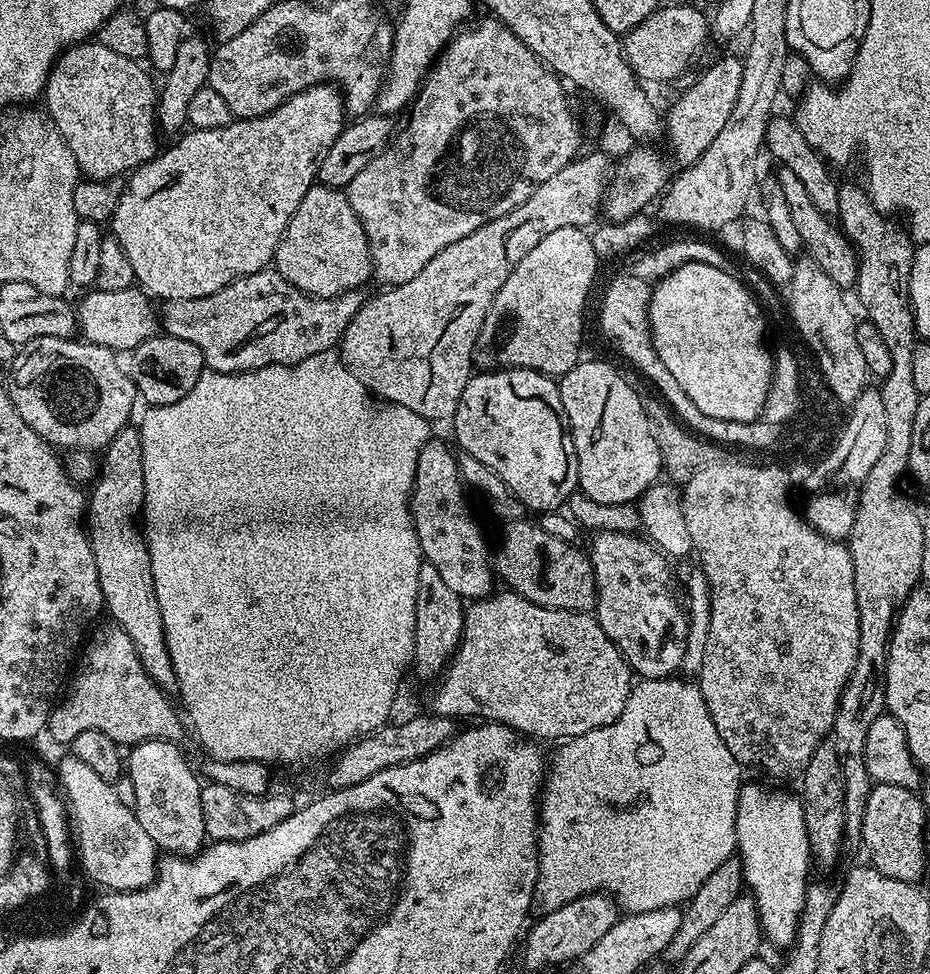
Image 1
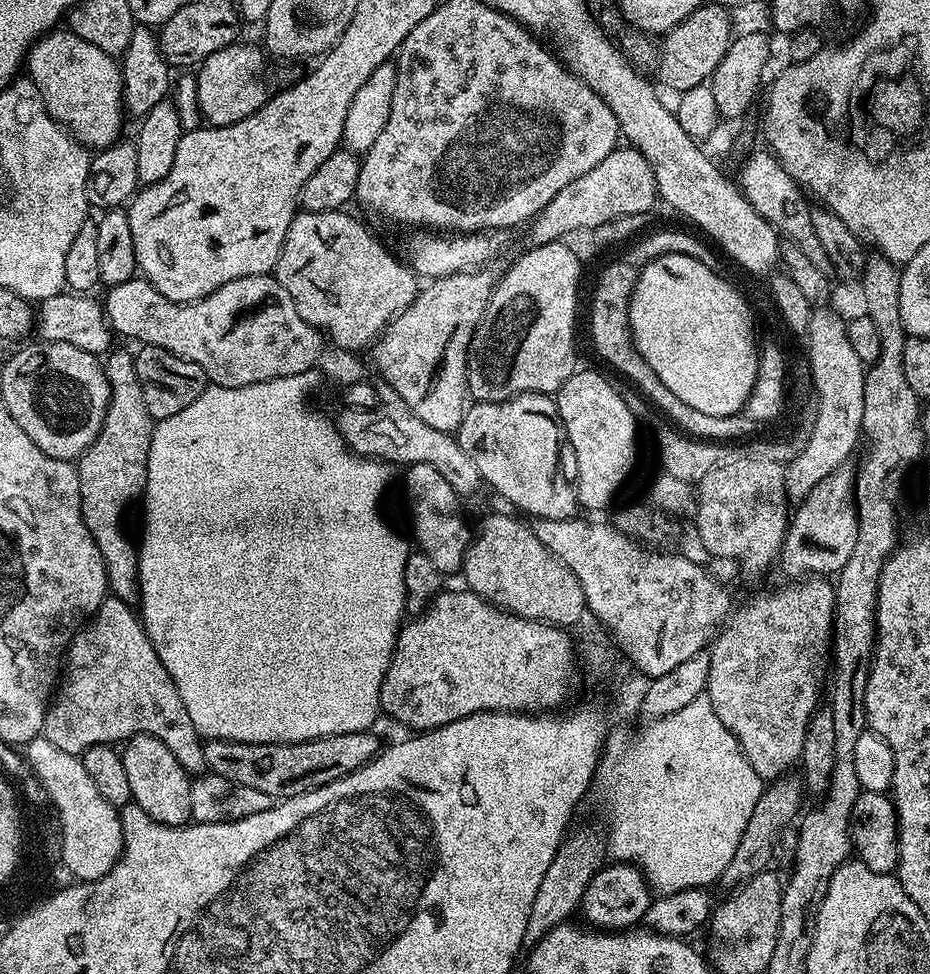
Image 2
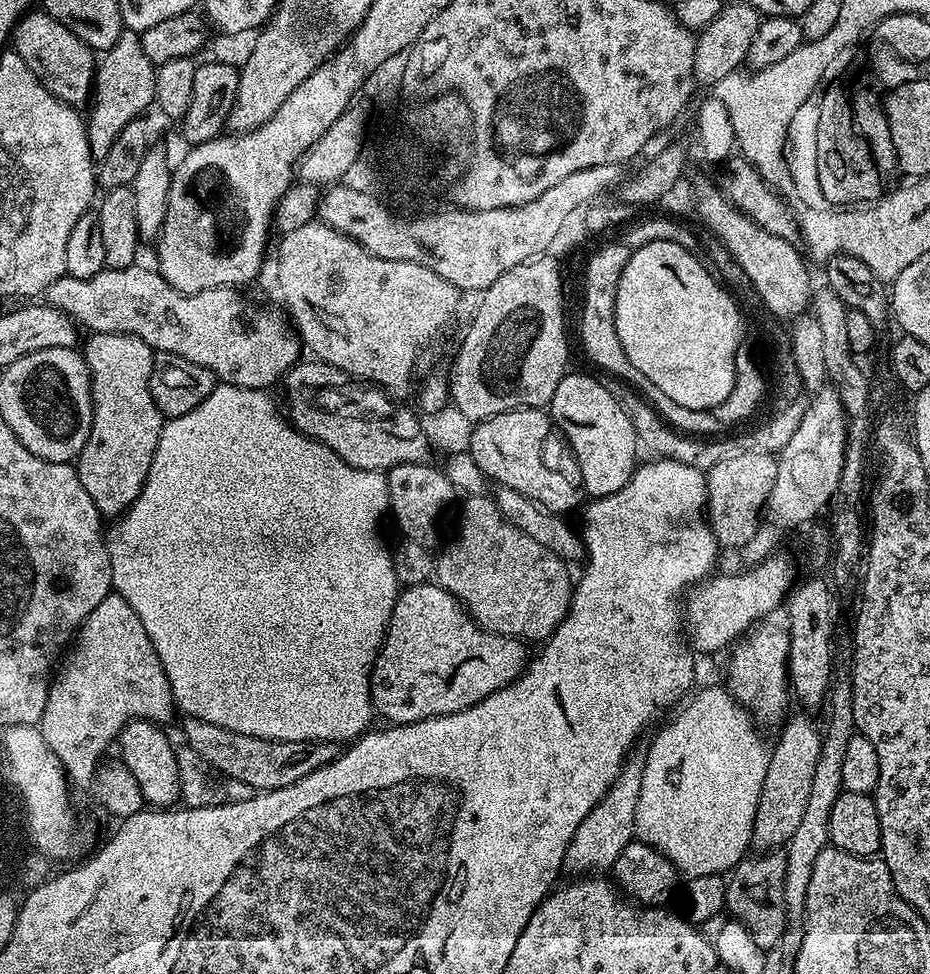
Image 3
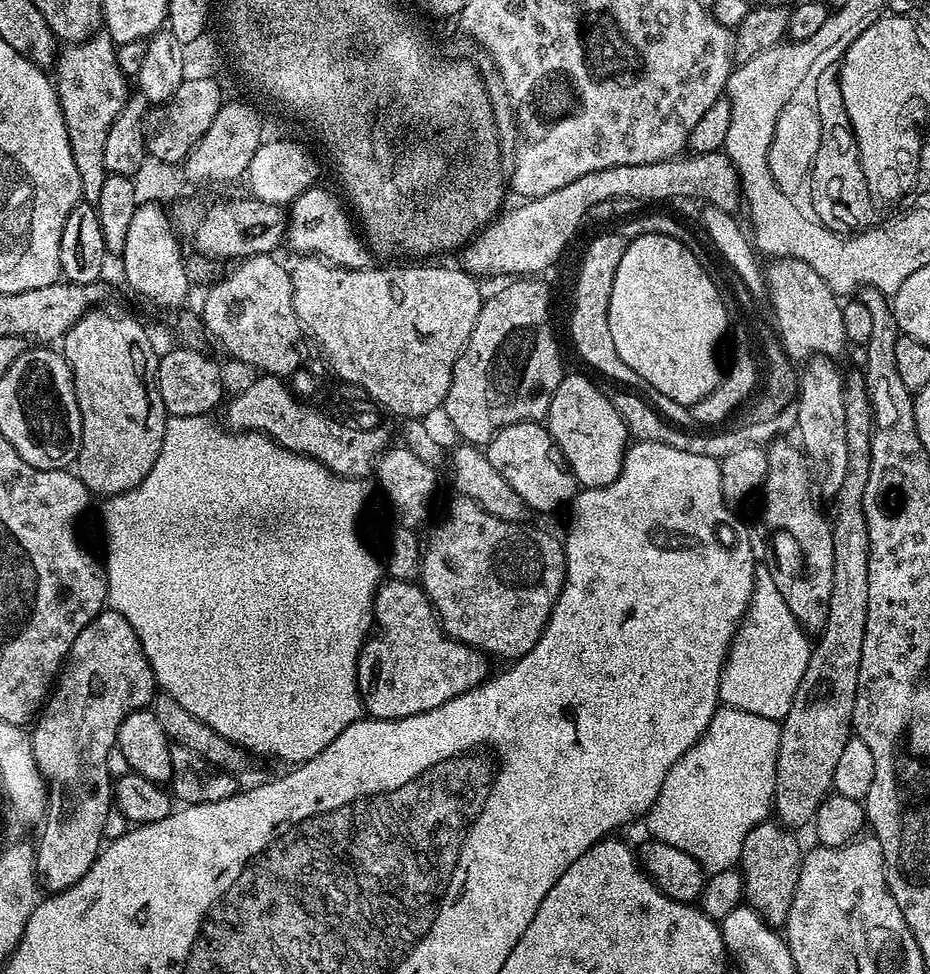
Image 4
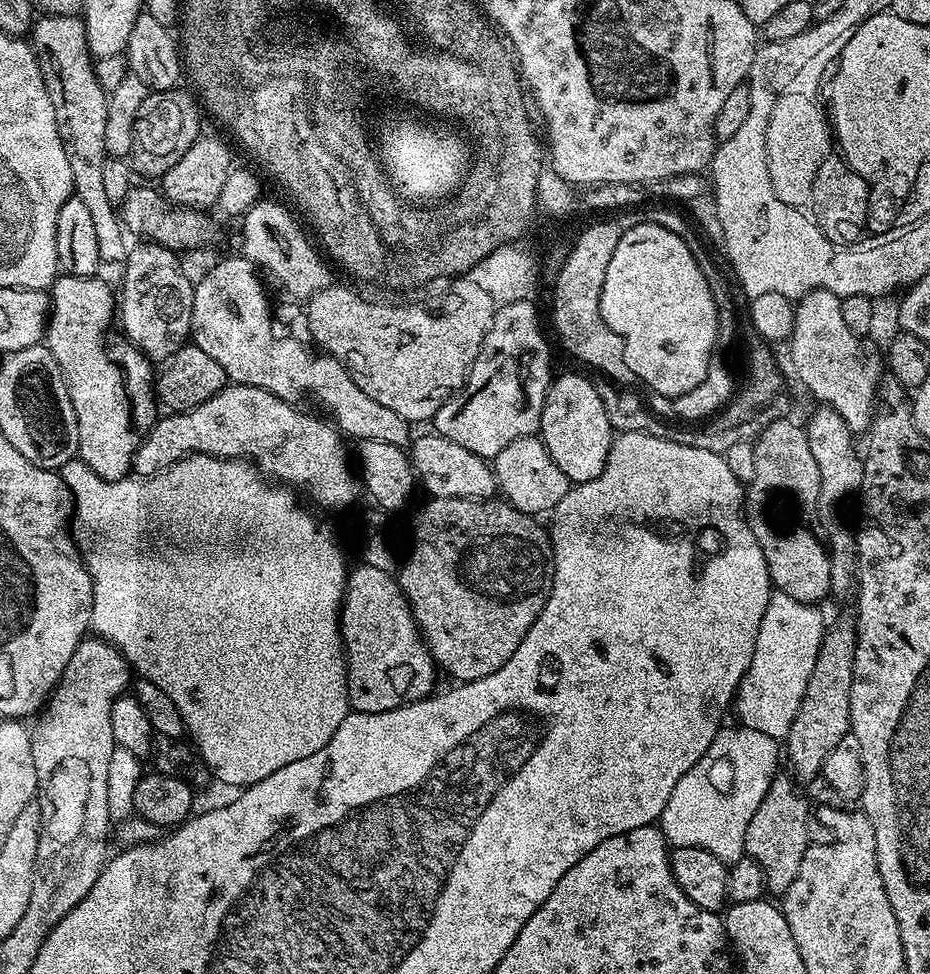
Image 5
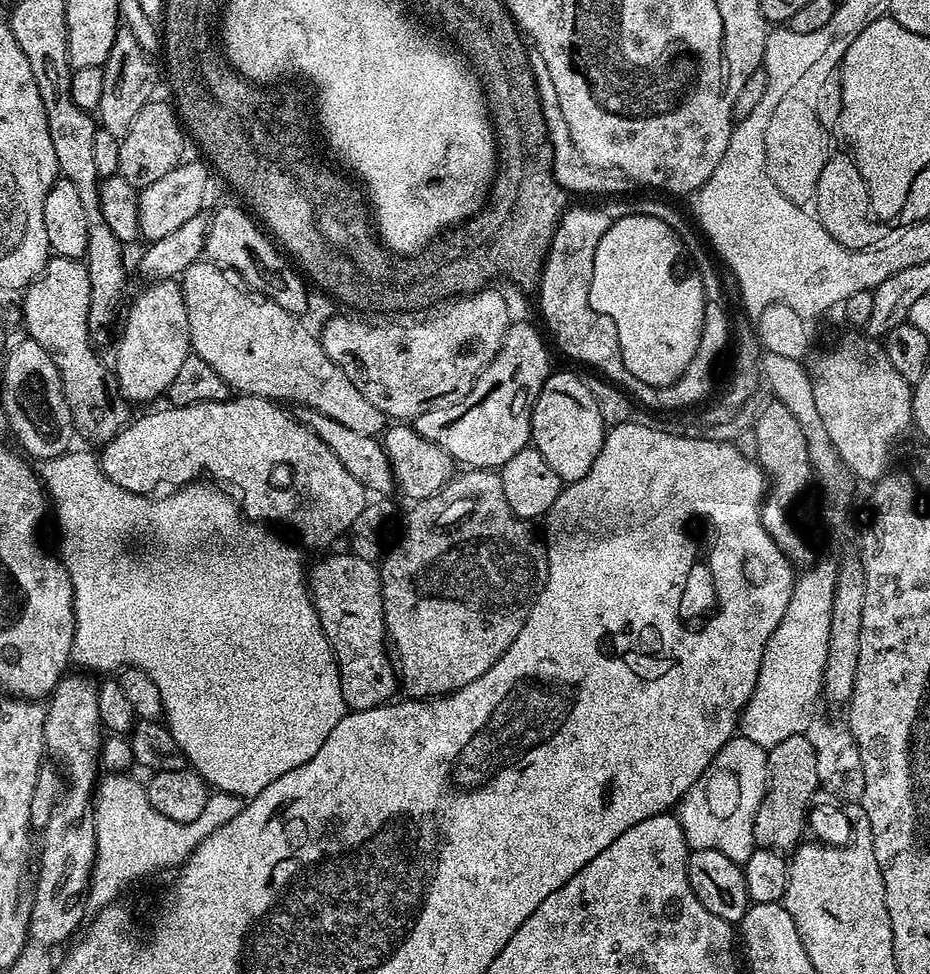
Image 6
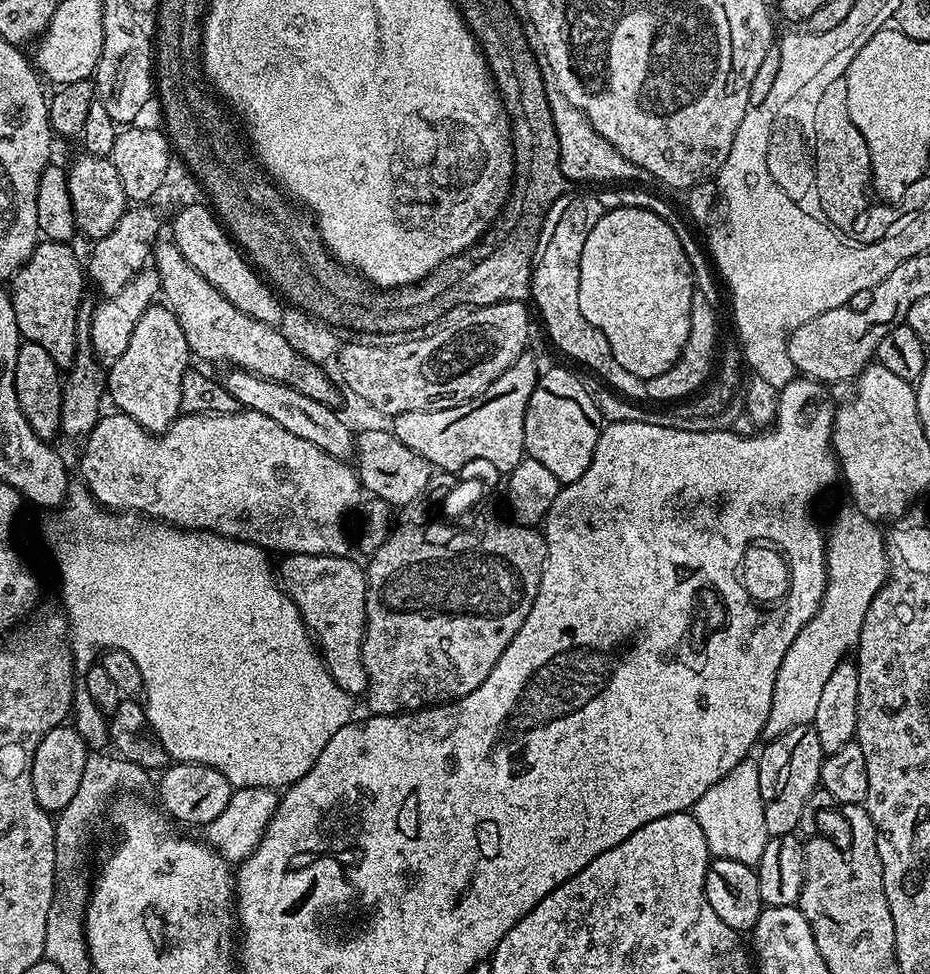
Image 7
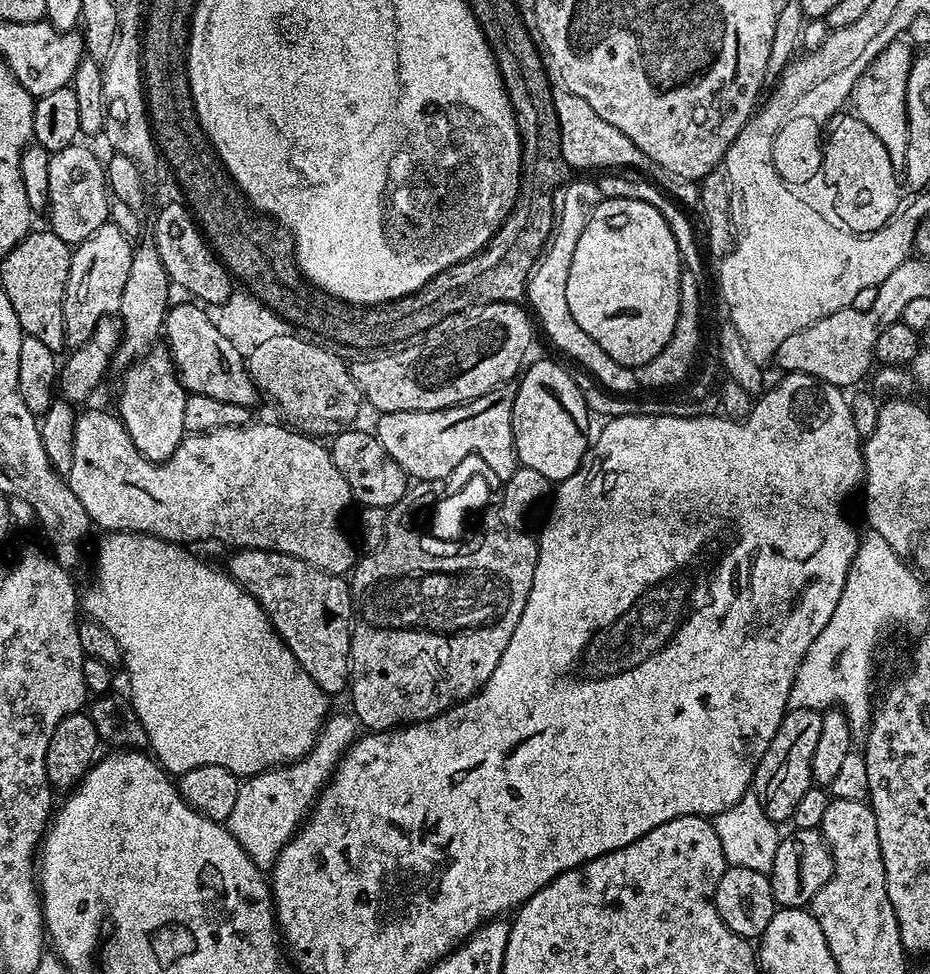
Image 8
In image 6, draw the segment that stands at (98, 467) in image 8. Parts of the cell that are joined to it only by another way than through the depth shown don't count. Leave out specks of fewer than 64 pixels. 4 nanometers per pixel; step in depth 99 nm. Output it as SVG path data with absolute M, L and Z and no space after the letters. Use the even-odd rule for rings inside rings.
M236 394L218 402L163 407L145 416L137 415L109 444L103 445L99 453L100 469L110 482L122 486L122 490L152 494L159 484L183 486L203 477L200 475L205 472L208 475L205 477L225 485L233 484L240 491L242 512L249 521L271 522L273 525L284 523L316 548L334 543L343 532L345 535L351 529L354 518L358 518L368 505L370 496L362 482L358 482L358 478L354 478L354 474L338 462L334 450L330 450L318 434L300 423L293 413L291 416L287 412L289 409L277 401Z

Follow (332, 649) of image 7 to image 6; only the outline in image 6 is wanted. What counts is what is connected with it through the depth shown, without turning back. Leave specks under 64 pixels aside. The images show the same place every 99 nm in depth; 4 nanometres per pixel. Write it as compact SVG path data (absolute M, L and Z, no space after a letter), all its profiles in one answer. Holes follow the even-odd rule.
M344 550L318 561L313 568L311 565L310 591L322 630L336 655L345 705L351 711L365 712L389 703L396 688L398 692L398 676L386 643L379 567Z

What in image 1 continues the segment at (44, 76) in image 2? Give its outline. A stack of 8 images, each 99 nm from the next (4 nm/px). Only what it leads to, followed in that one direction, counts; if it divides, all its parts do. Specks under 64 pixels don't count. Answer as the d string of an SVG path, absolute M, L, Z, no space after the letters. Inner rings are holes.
M81 42L67 48L49 72L42 93L43 107L58 134L62 134L66 146L70 146L76 165L87 179L114 180L123 177L157 155L158 84L148 77L147 71L149 69L141 61L122 58L122 54L114 54L114 50L106 50L106 46L98 42Z

